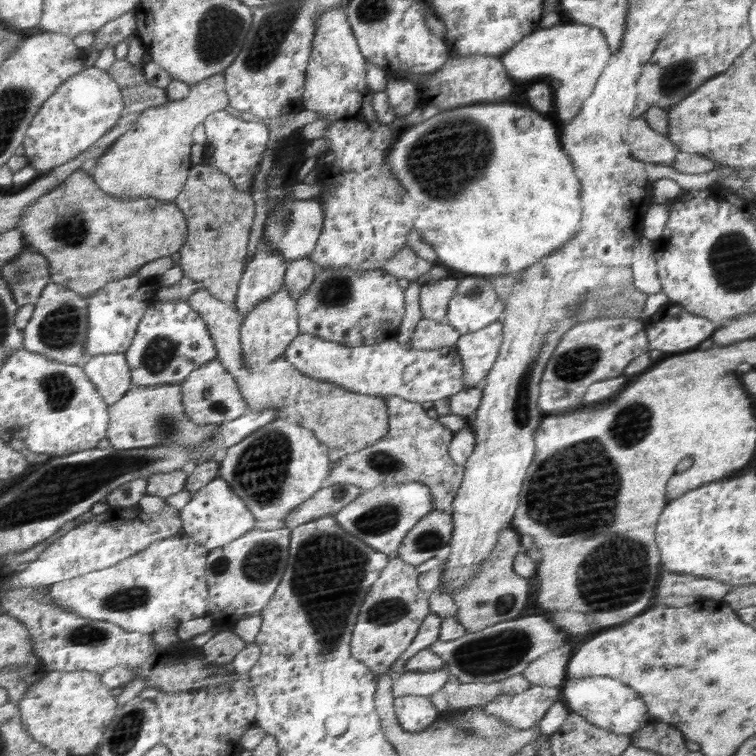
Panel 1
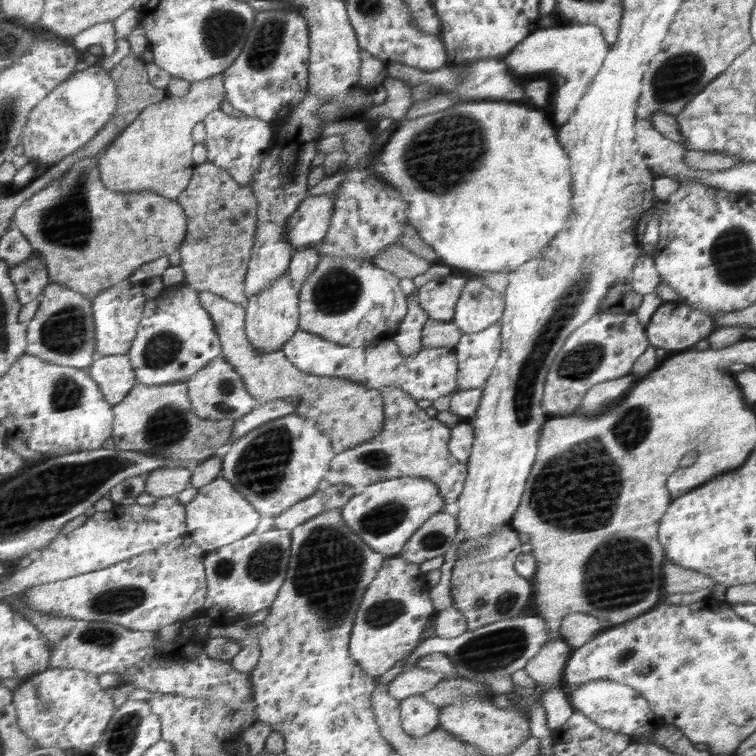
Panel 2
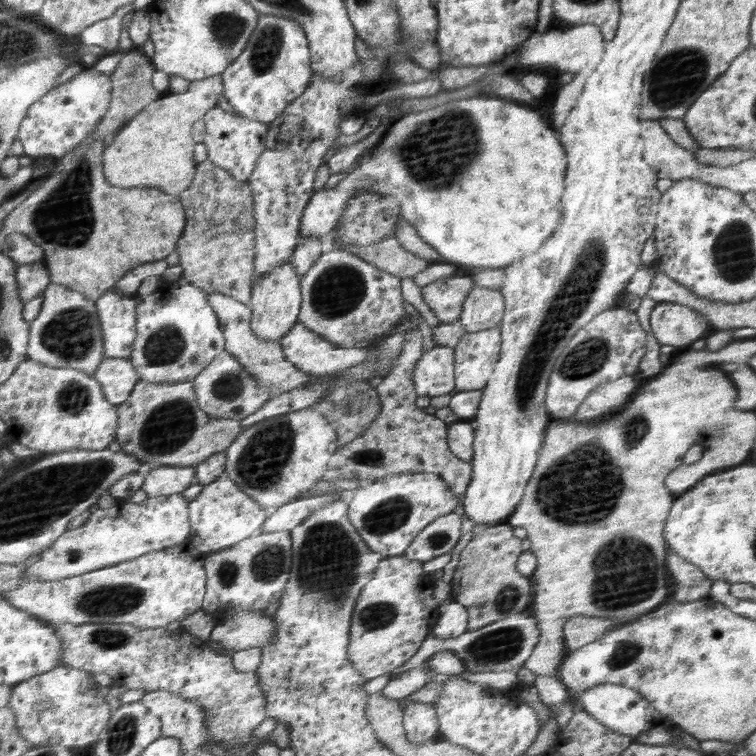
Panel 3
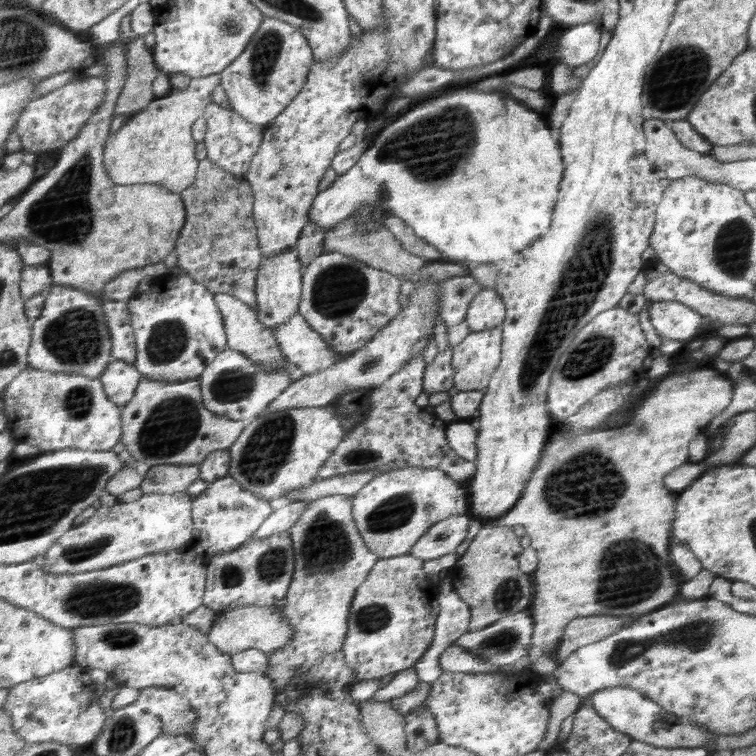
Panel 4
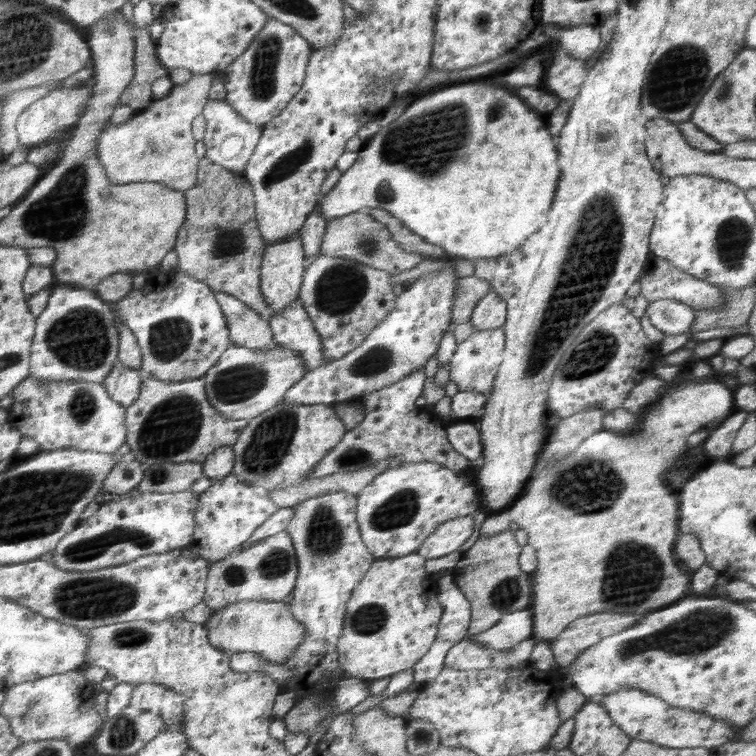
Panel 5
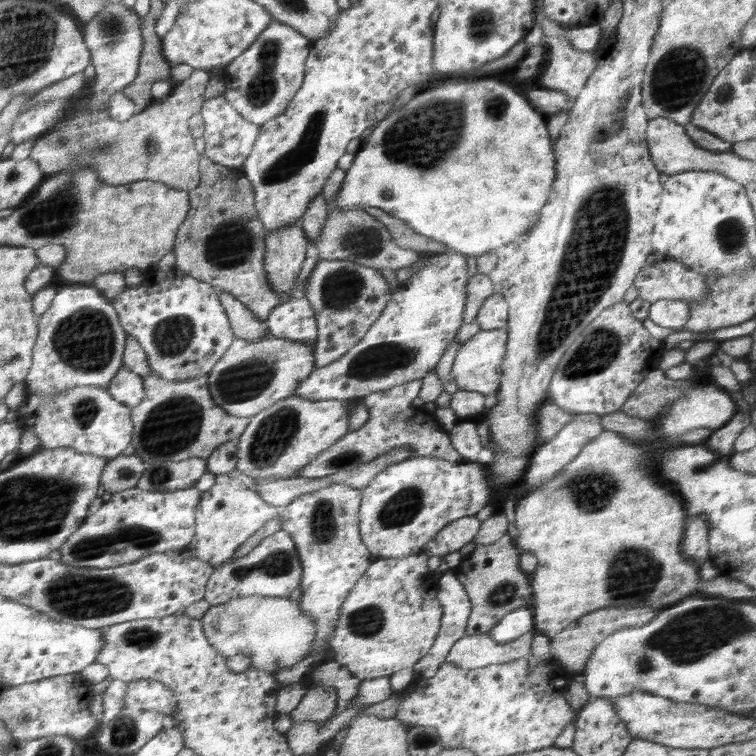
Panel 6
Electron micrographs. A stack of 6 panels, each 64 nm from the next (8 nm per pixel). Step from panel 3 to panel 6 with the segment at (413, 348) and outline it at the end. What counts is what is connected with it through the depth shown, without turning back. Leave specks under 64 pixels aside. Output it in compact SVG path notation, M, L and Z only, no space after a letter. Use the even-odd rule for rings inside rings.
M412 380L399 384L387 391L373 392L361 398L371 415L362 428L348 431L338 443L328 447L322 454L316 456L314 461L304 466L298 476L304 478L319 479L335 475L340 471L351 471L360 465L370 463L371 460L380 458L380 455L387 454L387 451L395 450L396 447L410 447L410 457L433 456L440 457L448 462L464 463L462 454L450 444L448 434L440 430L440 426L434 424L418 424L420 420L412 420L416 416L416 410L412 408L412 400L418 398L418 390L422 386L422 380Z

